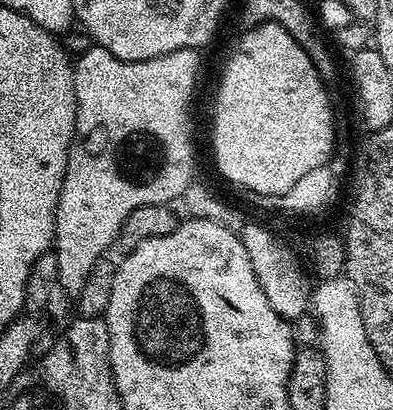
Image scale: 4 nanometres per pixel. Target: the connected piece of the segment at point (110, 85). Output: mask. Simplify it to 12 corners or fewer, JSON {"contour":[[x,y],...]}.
{"contour":[[200,50],[73,63],[53,230],[77,297],[139,205],[195,180]]}

